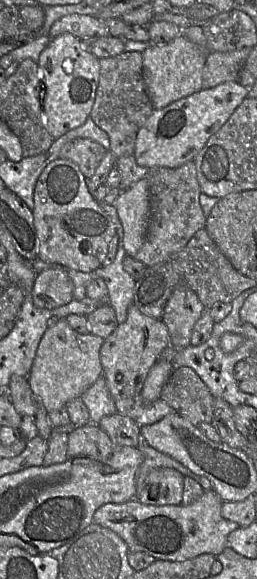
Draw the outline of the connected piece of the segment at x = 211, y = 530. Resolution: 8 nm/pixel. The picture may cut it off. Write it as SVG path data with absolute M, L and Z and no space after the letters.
M204 490L203 494L189 505L144 505L137 499L124 503L108 503L96 510L93 522L118 534L126 543L129 551L143 552L156 560L183 561L207 553L217 556L227 547L227 536L237 529L236 522L224 519L221 515L223 500L214 490Z

